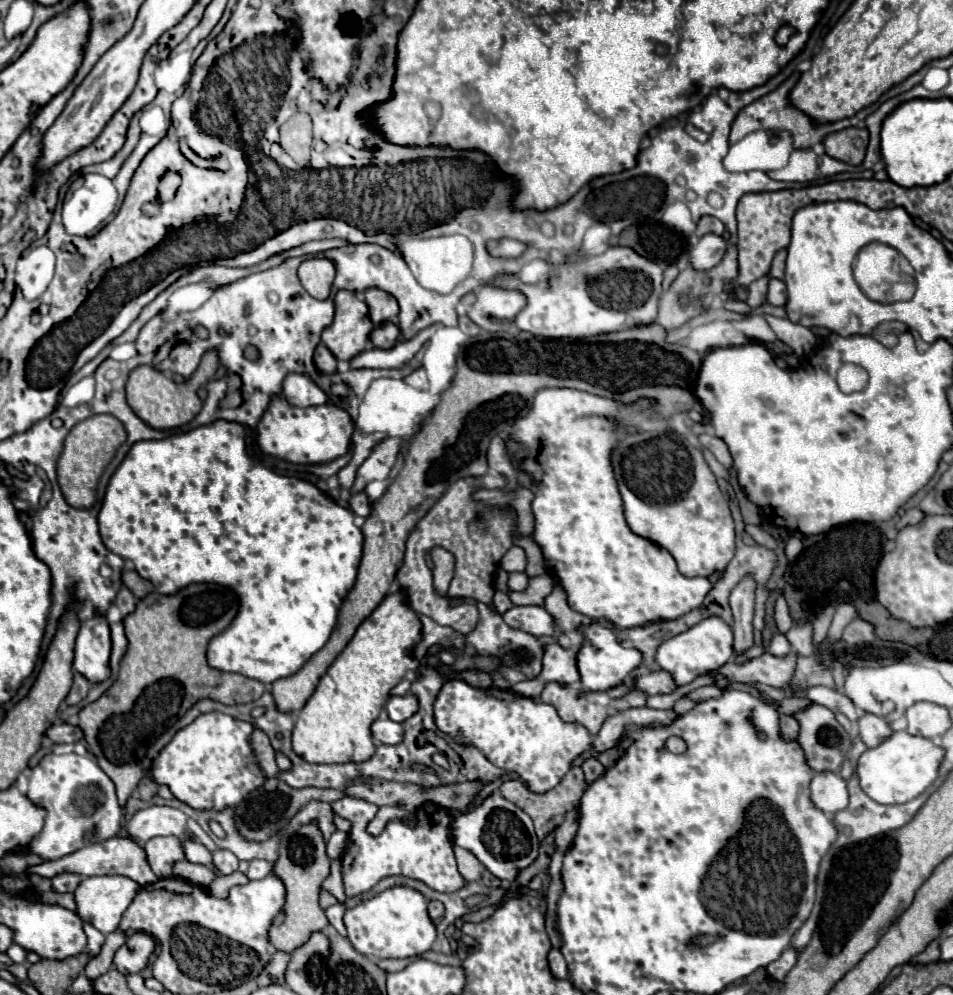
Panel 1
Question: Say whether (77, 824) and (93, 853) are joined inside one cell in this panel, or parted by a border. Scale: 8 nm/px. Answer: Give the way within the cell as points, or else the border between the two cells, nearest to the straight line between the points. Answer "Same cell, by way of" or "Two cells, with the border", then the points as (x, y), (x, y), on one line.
Two cells, with the border (44, 859), (57, 860), (68, 854), (73, 854), (76, 850), (80, 850), (80, 848), (88, 844), (100, 843), (119, 835)

